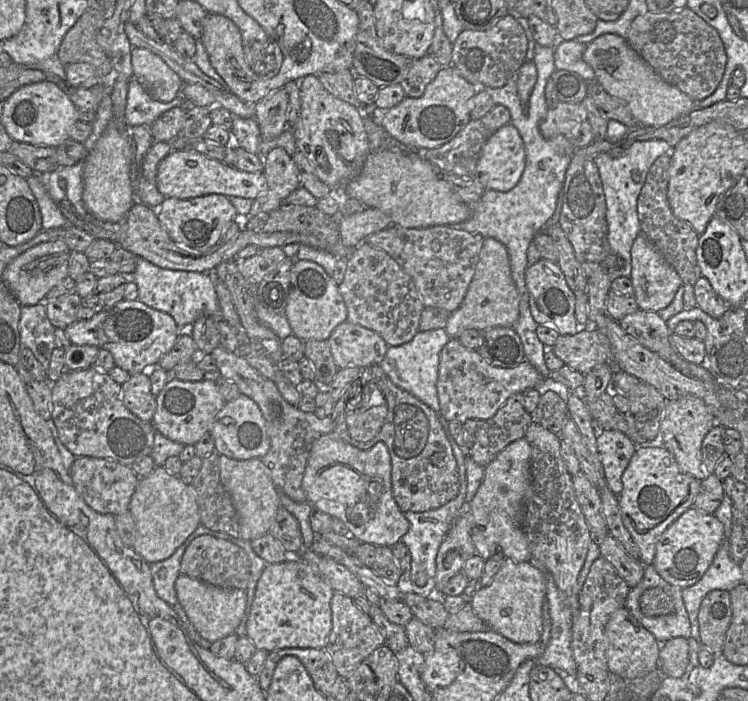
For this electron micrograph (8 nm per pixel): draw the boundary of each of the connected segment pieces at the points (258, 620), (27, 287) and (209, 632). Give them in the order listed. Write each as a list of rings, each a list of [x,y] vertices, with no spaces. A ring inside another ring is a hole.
[[[298,554],[288,555],[281,563],[267,564],[255,589],[251,611],[246,622],[246,636],[256,649],[268,653],[286,648],[323,649],[332,628],[330,602],[335,593],[316,566],[302,561]]]
[[[62,239],[41,242],[14,258],[5,268],[1,279],[21,306],[45,303],[46,295],[69,276],[71,249]]]
[[[180,574],[176,580],[176,593],[196,631],[211,643],[235,634],[246,610],[245,590],[216,587],[184,574]]]

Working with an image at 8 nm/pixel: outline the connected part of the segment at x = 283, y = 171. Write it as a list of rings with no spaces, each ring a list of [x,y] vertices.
[[[274,148],[264,156],[263,173],[267,190],[253,200],[247,218],[279,208],[283,200],[300,187],[297,166],[283,148]]]

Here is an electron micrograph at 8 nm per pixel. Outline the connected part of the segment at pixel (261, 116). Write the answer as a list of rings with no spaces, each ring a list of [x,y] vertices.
[[[282,87],[254,105],[254,119],[263,140],[279,136],[287,127],[288,94]]]

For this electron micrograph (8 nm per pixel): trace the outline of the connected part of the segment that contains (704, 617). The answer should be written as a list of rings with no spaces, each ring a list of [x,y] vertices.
[[[719,589],[709,592],[702,600],[698,613],[702,646],[713,654],[721,654],[731,619],[730,591]]]

